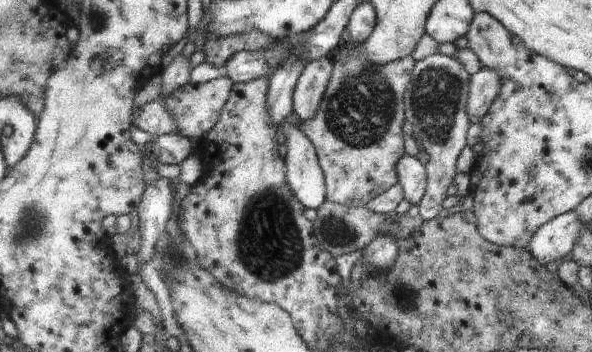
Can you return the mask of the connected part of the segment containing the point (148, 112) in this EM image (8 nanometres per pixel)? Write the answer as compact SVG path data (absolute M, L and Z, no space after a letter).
M160 100L150 101L137 109L136 126L154 138L158 135L178 133L173 113L168 112Z

